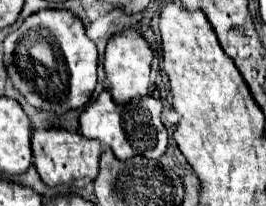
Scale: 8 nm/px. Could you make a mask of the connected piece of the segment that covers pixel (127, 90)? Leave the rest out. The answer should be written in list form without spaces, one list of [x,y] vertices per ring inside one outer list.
[[[127,28],[127,30],[111,36],[111,40],[107,42],[103,64],[105,64],[105,72],[107,72],[107,80],[109,80],[109,90],[115,98],[115,102],[129,102],[131,98],[149,94],[151,60],[153,60],[153,50],[145,42],[145,38],[139,32],[135,32],[133,28]]]

